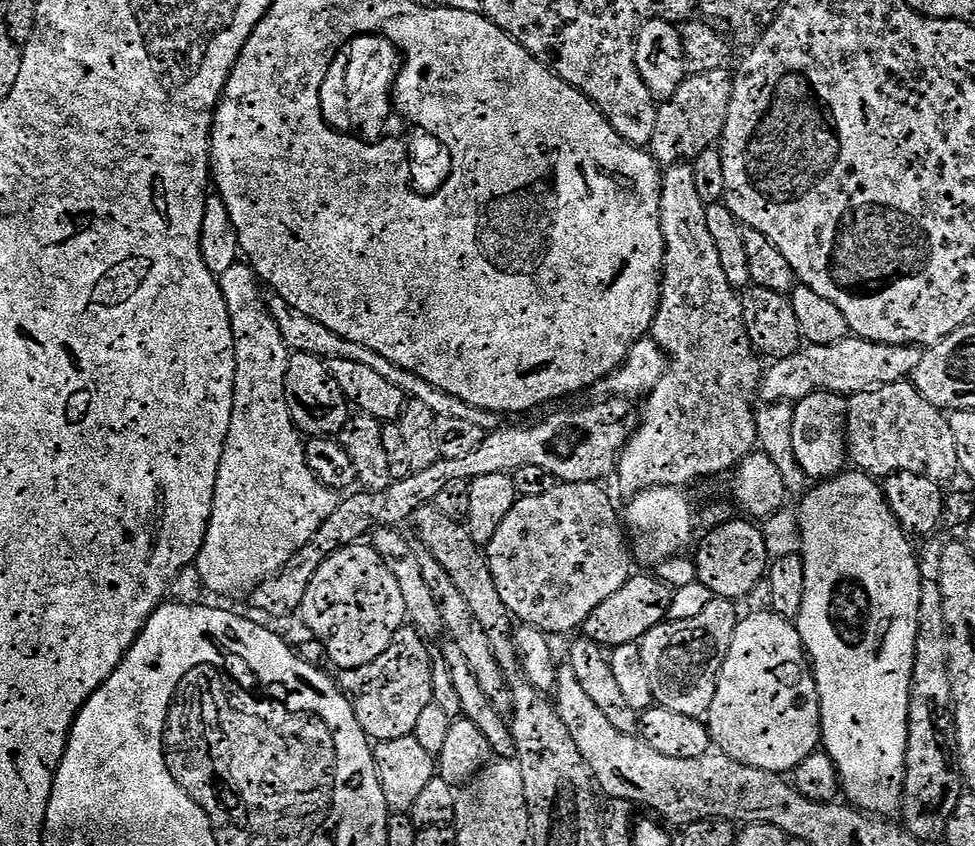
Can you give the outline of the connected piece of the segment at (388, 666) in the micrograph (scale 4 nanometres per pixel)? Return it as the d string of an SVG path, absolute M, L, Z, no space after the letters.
M412 626L405 627L403 631L400 632L398 639L406 640L406 648L399 648L396 643L393 643L381 657L377 658L380 664L380 670L384 670L382 676L386 676L386 678L384 678L386 690L382 692L382 696L376 696L376 698L366 696L366 698L364 698L364 692L362 692L362 696L354 697L354 707L358 722L364 727L364 732L369 736L369 739L377 743L397 741L398 738L413 735L421 713L426 707L432 704L435 699L432 660L428 648L423 642L425 639L421 636L421 633Z

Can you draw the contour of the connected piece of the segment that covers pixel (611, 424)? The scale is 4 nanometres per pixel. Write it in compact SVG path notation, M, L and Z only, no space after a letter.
M624 396L608 399L608 402L578 410L554 412L534 426L512 426L491 431L474 452L460 459L440 458L426 470L409 473L402 480L394 480L384 491L372 493L360 490L350 498L345 497L309 545L301 549L282 571L255 589L257 606L272 616L284 616L287 612L299 613L312 576L335 551L359 543L375 524L396 528L402 522L407 523L417 509L436 501L434 499L454 482L470 482L498 474L512 474L514 470L536 468L550 472L557 481L565 484L599 483L613 472L615 464L617 467L623 448L640 423L640 416L637 416L633 404L628 401L631 399Z

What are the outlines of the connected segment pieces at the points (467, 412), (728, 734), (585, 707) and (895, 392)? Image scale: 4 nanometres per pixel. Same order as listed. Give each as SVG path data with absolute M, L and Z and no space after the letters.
M317 327L315 329L316 337L313 340L308 340L302 344L303 351L314 354L315 356L323 356L334 362L341 360L349 360L350 362L358 362L362 366L370 366L370 370L376 371L382 378L386 378L392 386L398 386L400 392L403 392L405 397L412 400L421 400L432 411L433 417L448 416L450 419L466 419L470 422L487 425L490 420L489 413L482 408L475 408L473 404L462 402L456 396L452 396L449 392L443 392L440 388L435 388L430 382L426 382L414 374L410 370L406 370L402 366L398 366L394 362L390 362L390 358L384 358L382 354L378 354L374 350L370 350L370 346L362 346L358 342L350 342L346 338L342 338L338 334L334 334L334 330L329 328Z
M773 610L756 612L745 620L743 617L736 625L724 665L720 667L714 700L708 707L706 725L713 745L723 755L758 770L788 774L821 747L821 699L816 677L806 663L804 643L795 623Z
M569 663L557 669L555 694L557 712L570 731L570 736L577 743L585 764L591 769L599 791L612 800L631 801L633 789L638 783L637 778L647 773L648 760L658 754L656 749L639 735L616 729L612 720L588 697Z
M912 382L883 384L866 392L857 392L848 400L848 423L846 425L846 443L857 469L869 474L884 472L895 474L909 472L925 476L937 482L945 482L952 475L957 475L958 446L954 442L954 430L951 419L943 411L927 401Z

